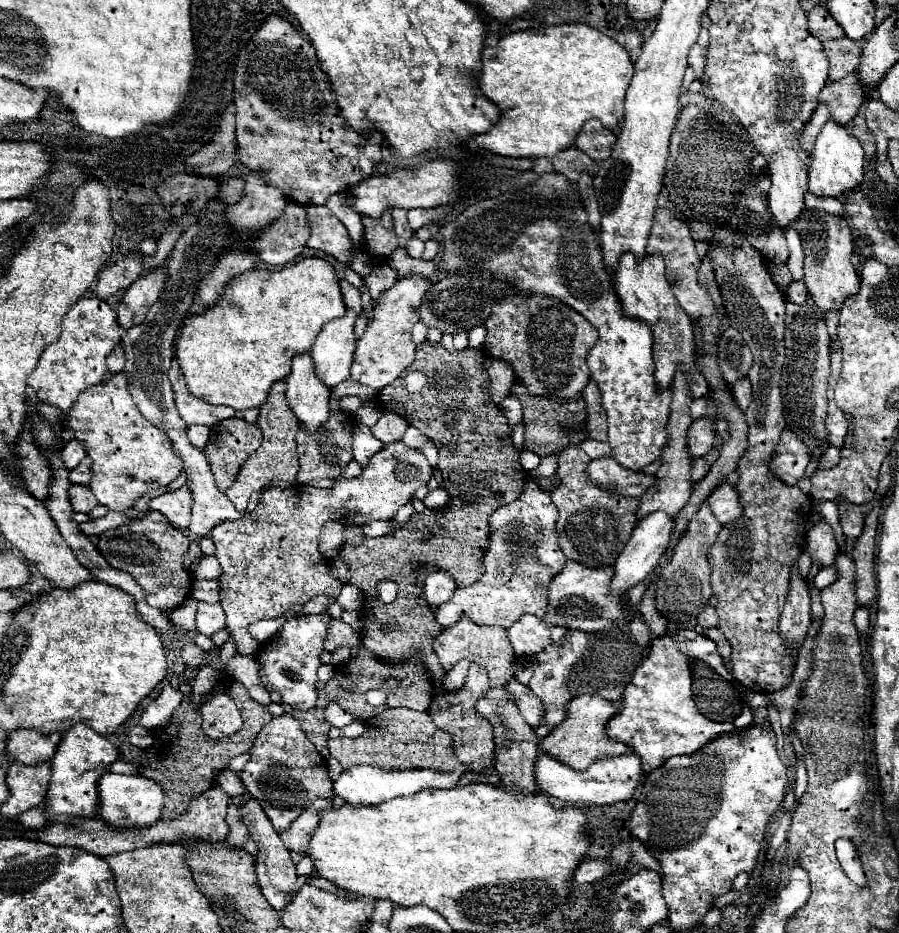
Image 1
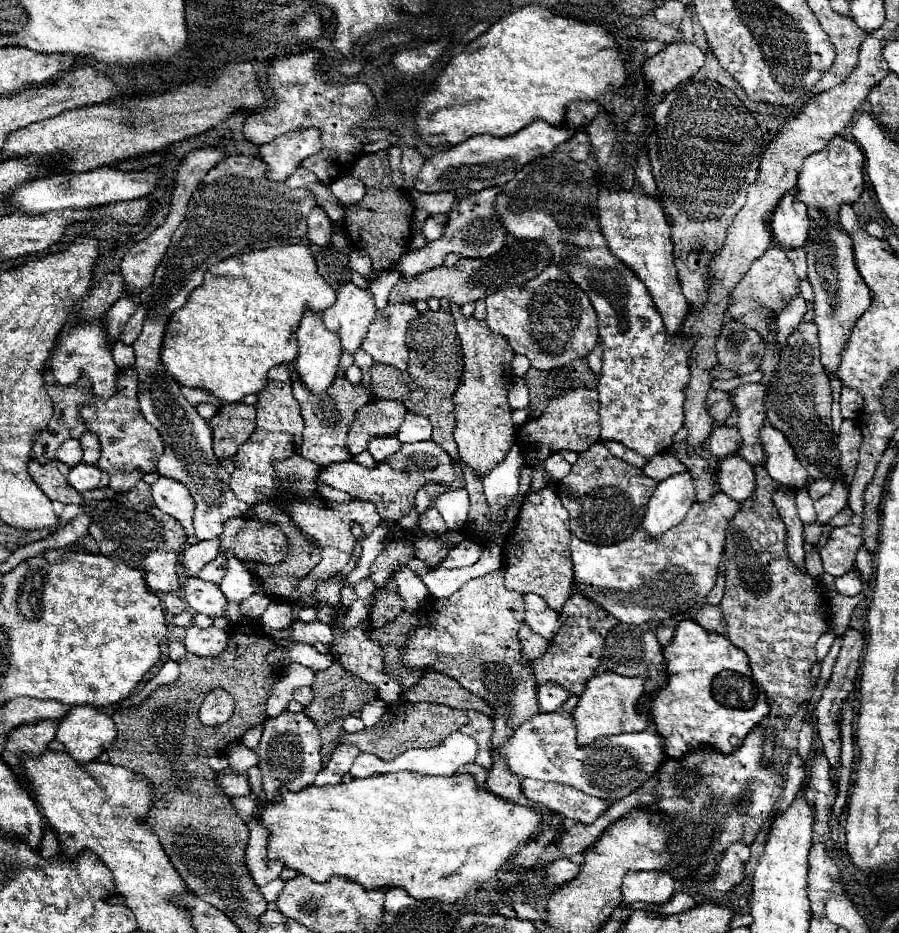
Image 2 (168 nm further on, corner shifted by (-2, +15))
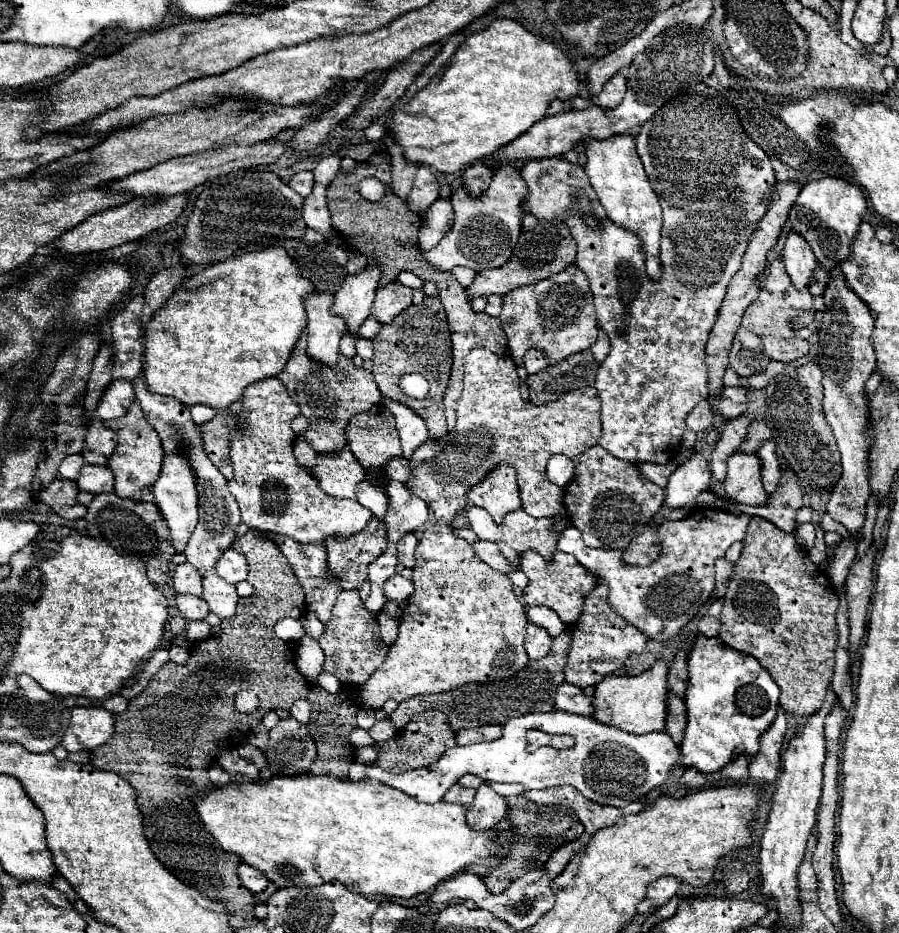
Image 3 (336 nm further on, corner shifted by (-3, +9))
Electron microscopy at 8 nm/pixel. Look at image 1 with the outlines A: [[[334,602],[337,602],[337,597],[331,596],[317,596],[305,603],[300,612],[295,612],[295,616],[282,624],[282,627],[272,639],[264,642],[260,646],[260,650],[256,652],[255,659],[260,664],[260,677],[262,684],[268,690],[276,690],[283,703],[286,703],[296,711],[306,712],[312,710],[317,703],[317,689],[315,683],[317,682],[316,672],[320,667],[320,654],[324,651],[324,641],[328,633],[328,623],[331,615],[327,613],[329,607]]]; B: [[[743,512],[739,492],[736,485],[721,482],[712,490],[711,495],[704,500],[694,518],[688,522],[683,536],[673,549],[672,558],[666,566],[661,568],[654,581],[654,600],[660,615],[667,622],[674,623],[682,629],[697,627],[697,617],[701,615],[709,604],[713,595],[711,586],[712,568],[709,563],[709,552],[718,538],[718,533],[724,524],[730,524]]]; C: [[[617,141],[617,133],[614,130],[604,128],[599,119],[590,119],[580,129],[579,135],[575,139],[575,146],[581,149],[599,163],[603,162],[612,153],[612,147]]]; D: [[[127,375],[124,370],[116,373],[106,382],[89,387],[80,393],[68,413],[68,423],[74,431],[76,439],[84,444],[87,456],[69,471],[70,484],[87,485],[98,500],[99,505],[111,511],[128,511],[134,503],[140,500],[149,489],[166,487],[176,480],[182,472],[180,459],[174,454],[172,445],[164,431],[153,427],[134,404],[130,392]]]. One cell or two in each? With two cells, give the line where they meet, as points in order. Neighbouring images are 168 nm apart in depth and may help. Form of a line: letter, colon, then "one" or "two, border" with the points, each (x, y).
A: two, border (326, 612), (310, 614), (295, 617)
B: two, border (707, 499), (711, 513), (723, 524)
C: one
D: two, border (87, 456), (92, 461), (88, 485)

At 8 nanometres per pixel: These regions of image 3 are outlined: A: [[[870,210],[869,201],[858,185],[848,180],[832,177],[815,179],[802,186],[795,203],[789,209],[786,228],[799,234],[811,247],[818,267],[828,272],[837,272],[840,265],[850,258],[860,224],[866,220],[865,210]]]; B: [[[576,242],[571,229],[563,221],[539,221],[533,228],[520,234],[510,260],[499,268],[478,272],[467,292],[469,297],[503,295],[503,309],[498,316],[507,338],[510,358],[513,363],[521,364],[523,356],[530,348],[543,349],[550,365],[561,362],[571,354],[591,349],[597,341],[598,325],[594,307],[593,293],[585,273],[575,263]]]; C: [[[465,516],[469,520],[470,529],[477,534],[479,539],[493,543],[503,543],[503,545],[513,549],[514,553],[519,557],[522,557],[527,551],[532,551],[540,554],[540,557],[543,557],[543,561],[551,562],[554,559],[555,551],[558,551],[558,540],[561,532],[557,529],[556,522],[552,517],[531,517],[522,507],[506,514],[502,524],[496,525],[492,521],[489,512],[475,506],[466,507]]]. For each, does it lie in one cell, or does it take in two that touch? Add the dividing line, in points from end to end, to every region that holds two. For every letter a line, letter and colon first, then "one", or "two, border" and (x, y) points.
A: one
B: two, border (573, 265), (569, 265), (549, 277), (515, 287), (503, 295)
C: one

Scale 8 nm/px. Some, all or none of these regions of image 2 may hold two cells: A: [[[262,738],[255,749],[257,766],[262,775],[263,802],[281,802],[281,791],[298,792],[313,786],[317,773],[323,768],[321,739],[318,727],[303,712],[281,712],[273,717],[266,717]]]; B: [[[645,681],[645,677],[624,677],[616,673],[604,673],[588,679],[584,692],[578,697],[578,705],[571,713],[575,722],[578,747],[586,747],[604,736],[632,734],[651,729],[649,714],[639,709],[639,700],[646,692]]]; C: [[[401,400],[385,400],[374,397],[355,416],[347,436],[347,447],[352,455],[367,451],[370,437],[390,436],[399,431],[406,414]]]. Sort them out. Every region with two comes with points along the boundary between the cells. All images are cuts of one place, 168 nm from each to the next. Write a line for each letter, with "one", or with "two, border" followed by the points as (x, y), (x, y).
A: one
B: one
C: one

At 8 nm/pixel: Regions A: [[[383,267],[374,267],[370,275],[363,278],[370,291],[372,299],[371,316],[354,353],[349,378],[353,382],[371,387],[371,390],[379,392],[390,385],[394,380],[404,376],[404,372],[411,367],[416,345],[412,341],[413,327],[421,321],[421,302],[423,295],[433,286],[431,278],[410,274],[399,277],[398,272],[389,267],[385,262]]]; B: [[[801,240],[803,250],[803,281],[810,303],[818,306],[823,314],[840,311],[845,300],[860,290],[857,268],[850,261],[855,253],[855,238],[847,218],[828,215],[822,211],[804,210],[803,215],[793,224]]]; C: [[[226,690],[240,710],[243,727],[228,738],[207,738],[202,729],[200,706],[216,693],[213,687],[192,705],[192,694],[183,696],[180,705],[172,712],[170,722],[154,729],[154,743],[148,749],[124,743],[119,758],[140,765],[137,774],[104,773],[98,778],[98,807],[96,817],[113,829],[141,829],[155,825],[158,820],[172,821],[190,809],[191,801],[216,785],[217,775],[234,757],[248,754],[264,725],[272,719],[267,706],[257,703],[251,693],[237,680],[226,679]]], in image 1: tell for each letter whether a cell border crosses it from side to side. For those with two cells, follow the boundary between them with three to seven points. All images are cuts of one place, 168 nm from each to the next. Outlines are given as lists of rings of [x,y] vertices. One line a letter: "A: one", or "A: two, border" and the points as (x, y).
A: two, border (399, 277), (386, 291), (372, 301)
B: one
C: two, border (136, 774), (152, 778), (163, 790), (163, 805), (159, 813), (160, 819)

